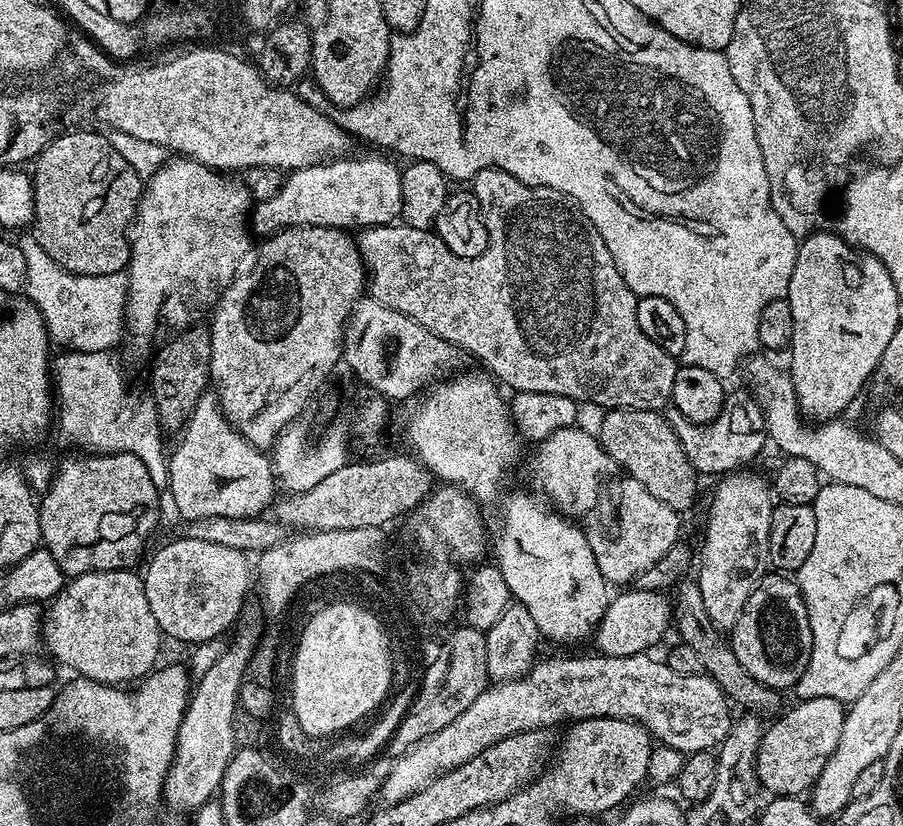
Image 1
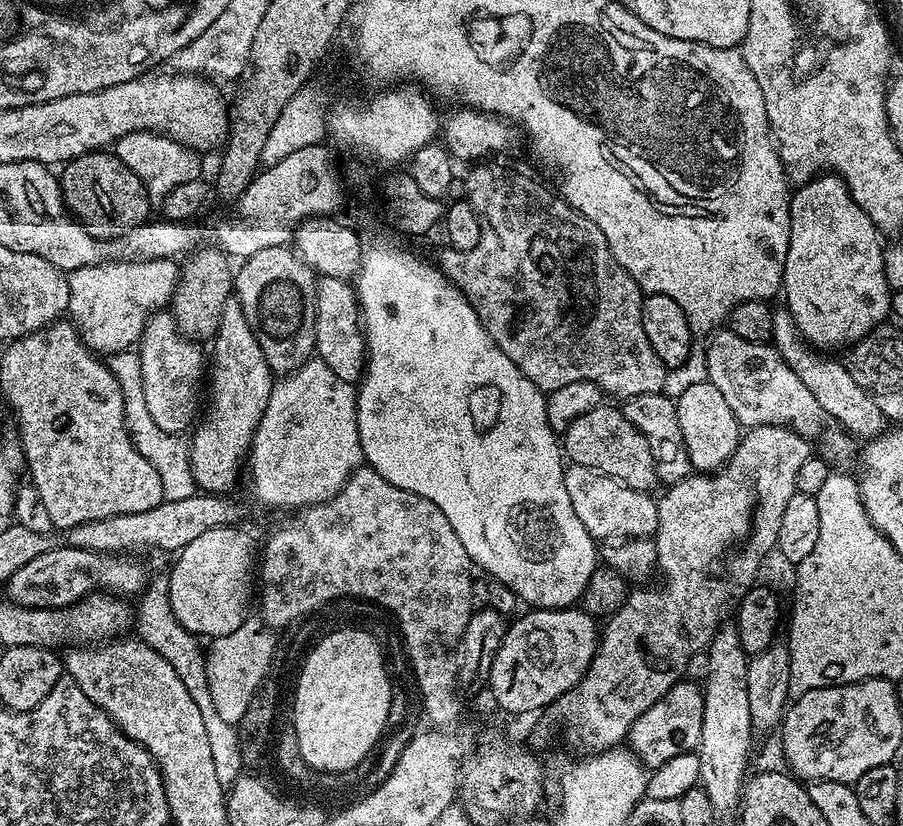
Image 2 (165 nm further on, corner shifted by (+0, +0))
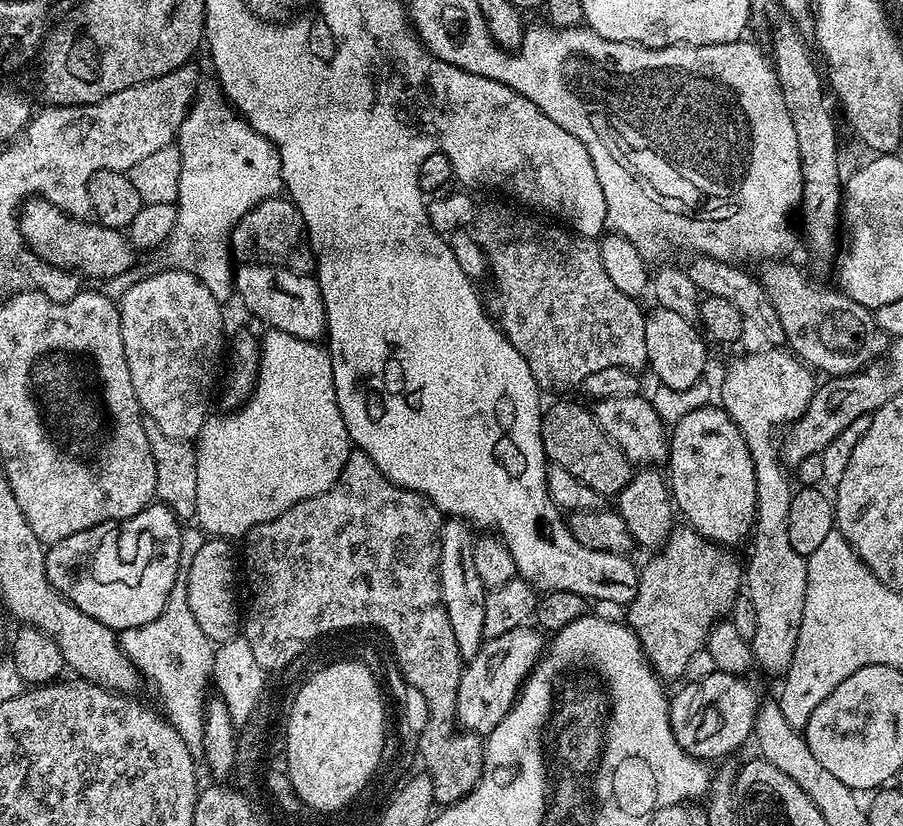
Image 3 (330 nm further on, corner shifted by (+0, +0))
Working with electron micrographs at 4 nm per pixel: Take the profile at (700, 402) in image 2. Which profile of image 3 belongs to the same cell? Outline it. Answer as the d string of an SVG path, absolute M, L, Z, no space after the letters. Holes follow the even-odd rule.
M719 406L690 410L686 418L675 421L670 428L666 479L670 485L671 499L677 513L684 515L683 523L713 544L736 546L749 539L756 518L756 479L754 462L742 438L742 430Z

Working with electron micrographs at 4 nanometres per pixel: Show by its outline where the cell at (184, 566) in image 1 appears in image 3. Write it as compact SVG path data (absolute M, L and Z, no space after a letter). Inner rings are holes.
M208 538L186 565L188 585L186 598L190 602L190 614L202 628L202 634L213 642L232 640L234 630L242 627L242 608L236 605L236 580L238 584L238 560L232 557L232 548L227 539Z

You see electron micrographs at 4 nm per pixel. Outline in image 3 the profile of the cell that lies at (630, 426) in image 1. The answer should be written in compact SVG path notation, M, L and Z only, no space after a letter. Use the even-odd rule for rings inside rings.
M560 398L557 404L547 405L542 422L544 453L552 464L570 470L578 482L590 486L601 498L615 497L632 480L634 466L622 454L622 450L604 433L591 411L580 404Z

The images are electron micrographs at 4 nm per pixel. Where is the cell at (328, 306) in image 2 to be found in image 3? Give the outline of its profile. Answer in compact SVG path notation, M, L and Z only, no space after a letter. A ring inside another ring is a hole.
M244 262L234 272L234 292L244 303L244 308L252 316L257 316L262 323L274 332L294 334L294 338L319 341L326 332L326 310L322 302L320 288L316 284L316 277L303 272L291 272L288 268L277 268L275 264L261 264L259 262Z

